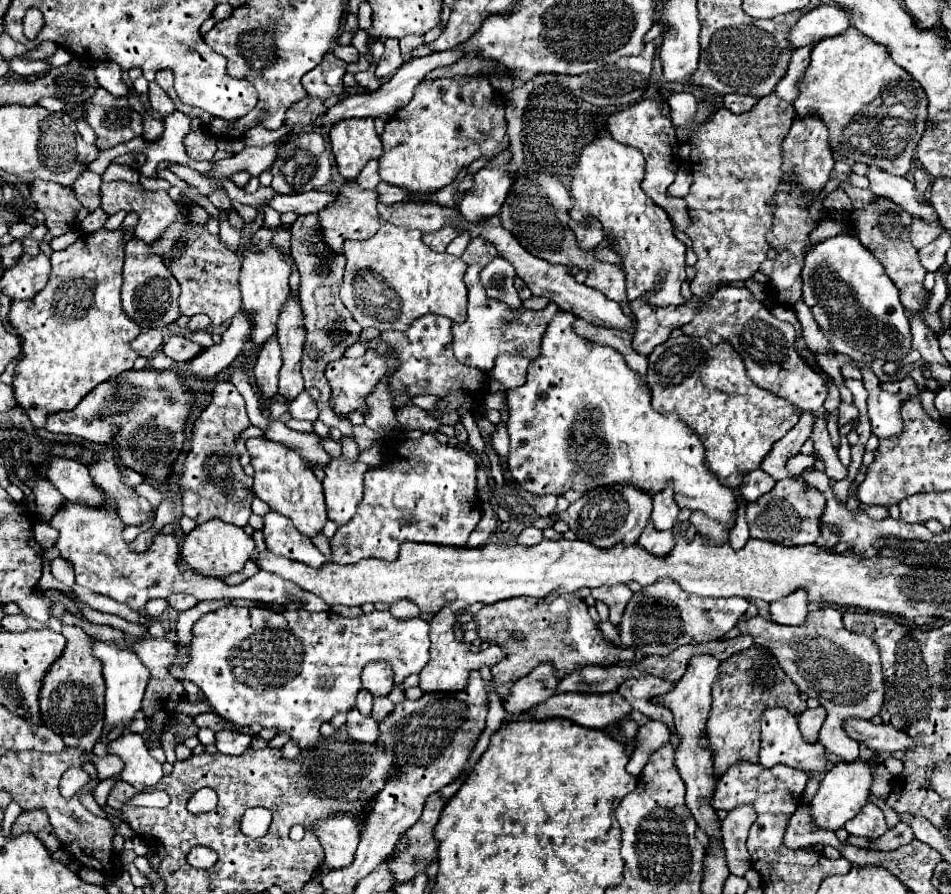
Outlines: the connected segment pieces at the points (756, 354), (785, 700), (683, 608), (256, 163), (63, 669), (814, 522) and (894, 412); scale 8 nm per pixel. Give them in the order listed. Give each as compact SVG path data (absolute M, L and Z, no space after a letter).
M730 285L723 286L716 293L710 293L704 297L704 303L700 305L698 317L681 328L686 335L694 337L708 337L714 345L728 341L744 359L748 377L762 389L788 399L790 403L798 405L798 409L808 411L814 415L814 427L810 441L814 441L814 453L824 463L824 473L830 477L830 481L842 481L848 477L848 469L840 463L836 449L832 447L830 435L826 431L826 419L824 419L824 399L828 395L828 389L818 373L808 369L800 355L794 349L796 331L790 323L784 323L776 319L762 303L754 299L754 295L747 288L738 288Z
M744 649L726 659L718 667L716 683L712 685L712 711L708 719L708 739L714 751L714 775L722 777L726 769L740 761L758 763L760 749L760 717L770 707L784 707L792 715L806 711L806 703L798 697L798 687L786 677L778 661L764 649Z
M662 579L662 581L656 581L654 585L642 587L640 591L636 591L632 595L632 599L628 601L628 605L624 609L622 621L620 621L620 639L622 639L622 643L628 649L634 649L640 657L654 655L654 653L656 655L668 655L670 651L674 651L674 649L678 649L680 645L686 645L686 643L704 643L704 641L720 639L722 635L726 635L736 625L738 617L746 613L748 605L750 603L746 599L742 599L742 597L722 599L722 597L698 597L698 595L690 595L684 589L680 589L678 583Z
M280 139L266 145L266 147L246 147L240 153L232 155L230 159L222 159L216 163L214 171L208 173L212 177L230 177L236 171L248 171L250 175L260 175L264 171L272 169L272 163L276 161L276 151L278 151Z
M64 625L62 635L68 639L68 645L62 653L62 657L50 667L50 671L44 677L42 693L40 693L40 711L46 727L50 727L54 733L58 733L66 745L72 745L84 753L90 753L98 737L102 735L104 725L104 679L102 679L102 663L92 657L92 639L76 625Z
M782 479L776 483L776 487L766 493L766 497L760 497L758 501L748 503L746 507L746 523L750 527L750 537L794 547L794 545L808 545L816 543L820 533L820 517L826 509L826 497L814 489L808 487L804 481L798 479Z
M822 331L822 333L834 343L838 353L850 355L854 361L858 361L858 365L862 369L862 383L868 391L868 415L870 415L870 423L872 423L872 433L878 439L898 435L902 431L902 419L900 419L902 401L896 397L896 393L886 393L880 389L878 377L868 369L868 363L872 361L872 357L866 357L866 355L858 353L856 349L850 349L846 343L832 337L832 333L826 333L826 331Z

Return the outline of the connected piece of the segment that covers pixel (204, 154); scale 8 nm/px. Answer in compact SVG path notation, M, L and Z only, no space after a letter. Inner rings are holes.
M190 131L186 137L184 137L184 147L186 147L186 153L190 159L196 159L196 161L212 161L214 153L216 153L216 139L202 133L200 131Z

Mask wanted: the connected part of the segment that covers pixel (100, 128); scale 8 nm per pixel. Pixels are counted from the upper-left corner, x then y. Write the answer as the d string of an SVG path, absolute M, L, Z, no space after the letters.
M102 87L98 89L98 93L90 97L90 105L86 101L82 117L98 137L96 139L98 151L110 149L118 143L142 135L140 113L136 113L128 105L126 97L114 97Z

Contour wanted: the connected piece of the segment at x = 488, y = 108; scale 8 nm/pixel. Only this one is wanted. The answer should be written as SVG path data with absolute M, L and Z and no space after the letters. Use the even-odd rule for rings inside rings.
M452 77L452 79L438 79L438 81L422 81L414 91L412 101L400 109L384 127L380 135L384 145L384 155L378 161L380 179L388 185L400 187L408 191L410 197L426 197L450 185L458 173L468 167L472 161L480 157L496 157L502 149L508 147L508 133L506 133L506 119L504 119L504 103L502 97L490 87L488 79L474 79L474 77Z

